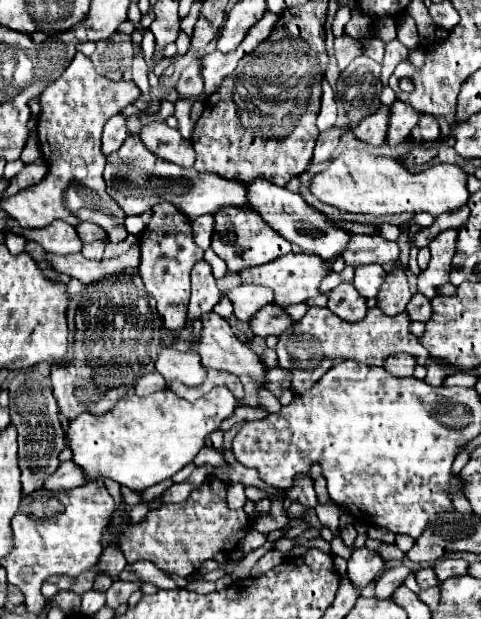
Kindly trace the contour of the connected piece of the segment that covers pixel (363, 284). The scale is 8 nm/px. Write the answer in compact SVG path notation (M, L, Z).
M379 264L359 266L359 268L355 268L353 286L355 286L355 290L359 290L359 294L363 298L375 298L375 294L379 292L385 276L387 276L387 272Z

